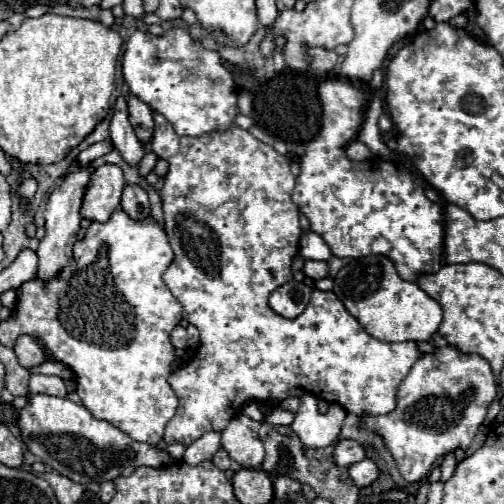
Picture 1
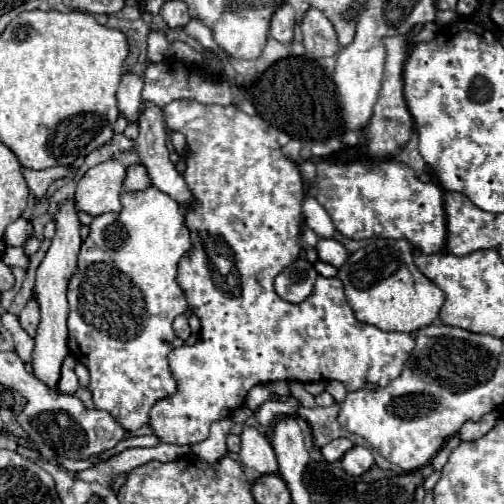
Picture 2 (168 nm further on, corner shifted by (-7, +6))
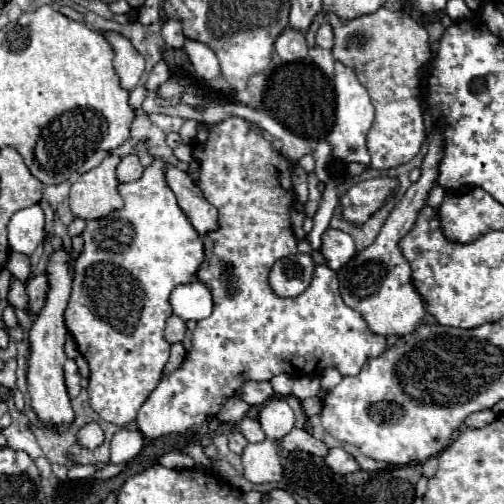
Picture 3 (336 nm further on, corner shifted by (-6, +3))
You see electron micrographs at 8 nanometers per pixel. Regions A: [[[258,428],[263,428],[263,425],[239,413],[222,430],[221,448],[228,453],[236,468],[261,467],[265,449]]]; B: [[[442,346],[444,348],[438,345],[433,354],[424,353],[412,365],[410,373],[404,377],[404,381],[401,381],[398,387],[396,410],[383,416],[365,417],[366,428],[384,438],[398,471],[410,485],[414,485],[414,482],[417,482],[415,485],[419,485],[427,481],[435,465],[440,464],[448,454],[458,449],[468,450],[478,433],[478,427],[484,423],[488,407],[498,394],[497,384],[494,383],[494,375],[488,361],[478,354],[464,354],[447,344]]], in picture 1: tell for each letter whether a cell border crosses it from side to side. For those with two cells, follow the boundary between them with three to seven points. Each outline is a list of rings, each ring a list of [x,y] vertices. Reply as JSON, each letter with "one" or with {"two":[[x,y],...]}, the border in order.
{"A":"one","B":"one"}

